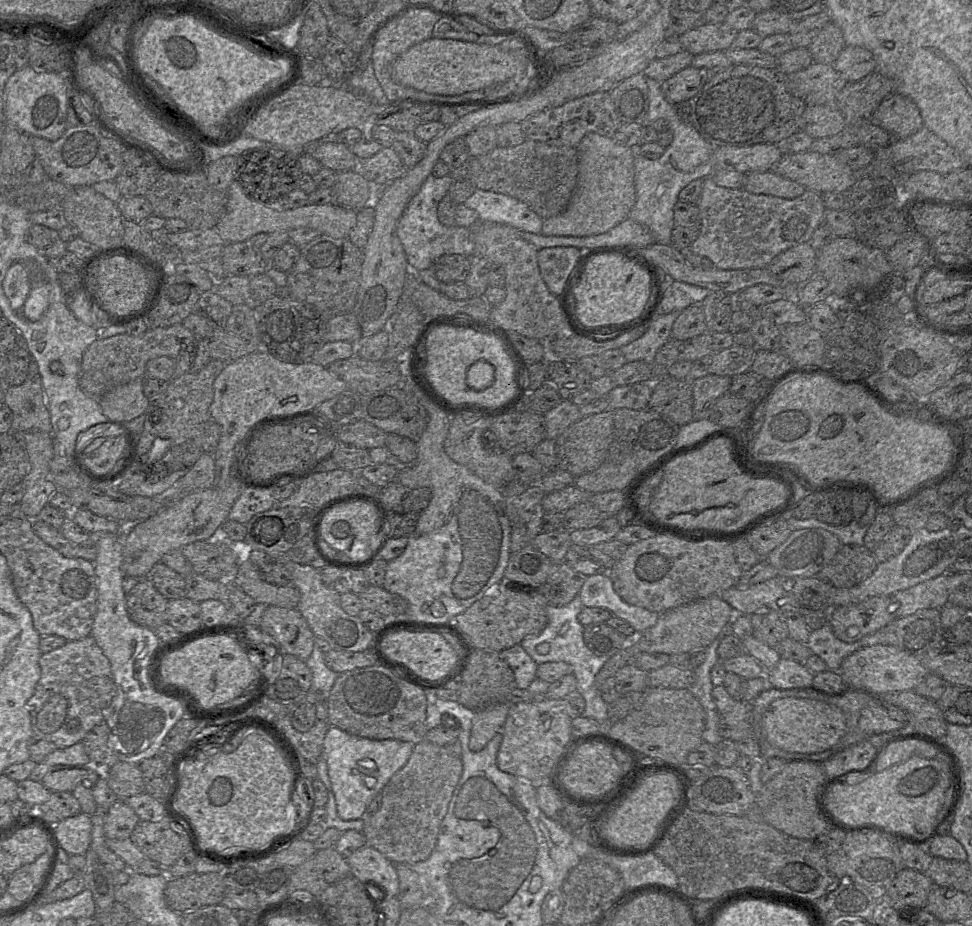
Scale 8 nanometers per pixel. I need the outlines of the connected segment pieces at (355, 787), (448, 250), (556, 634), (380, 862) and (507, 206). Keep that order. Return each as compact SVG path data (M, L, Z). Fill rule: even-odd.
M331 726L323 742L323 755L334 793L337 813L344 821L364 818L371 800L410 758L415 744L397 739L370 739Z
M429 175L409 201L398 221L397 236L404 248L409 268L414 274L429 269L433 261L443 255L459 254L473 259L472 229L457 225L445 226L437 217L438 204L448 194L452 183L449 175Z
M579 594L565 606L547 606L548 623L543 631L537 636L524 639L520 645L537 665L548 662L563 661L573 667L572 674L576 678L576 693L580 694L585 701L585 709L580 717L592 718L599 722L608 722L607 703L600 695L595 676L610 657L600 657L592 653L583 641L584 626L579 622L578 615L583 608ZM547 642L550 650L542 655L536 651L536 646Z
M365 845L346 858L350 867L350 875L364 884L374 884L378 888L367 885L366 890L373 893L377 901L384 897L398 897L399 880L396 865L375 848Z
M476 189L464 205L477 212L480 222L499 223L541 234L543 219L525 203L508 195Z

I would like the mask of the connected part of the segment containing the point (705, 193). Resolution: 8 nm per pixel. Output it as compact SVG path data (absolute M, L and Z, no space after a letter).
M711 177L703 179L697 207L701 215L701 231L689 250L709 259L720 270L766 269L780 253L796 245L809 242L815 230L824 223L824 206L821 194L806 190L795 199L752 194L744 189L717 186Z

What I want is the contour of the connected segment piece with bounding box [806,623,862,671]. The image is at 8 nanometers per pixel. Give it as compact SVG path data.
M829 623L818 630L811 631L806 646L812 654L819 656L828 669L839 671L842 661L860 649L861 642L847 643L839 640Z

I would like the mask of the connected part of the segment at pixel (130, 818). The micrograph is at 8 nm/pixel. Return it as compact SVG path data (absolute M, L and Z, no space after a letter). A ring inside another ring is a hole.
M118 799L104 812L106 839L129 838L139 820L134 810L124 800Z

